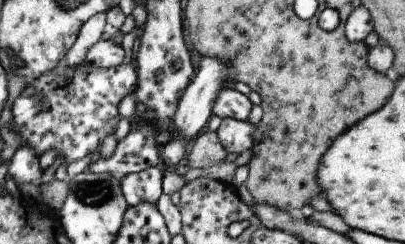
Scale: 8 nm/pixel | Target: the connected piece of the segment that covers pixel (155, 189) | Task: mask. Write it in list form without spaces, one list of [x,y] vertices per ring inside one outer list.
[[[161,165],[150,167],[139,173],[128,173],[120,181],[120,186],[129,206],[139,202],[157,203],[162,196],[162,177],[164,169]]]

